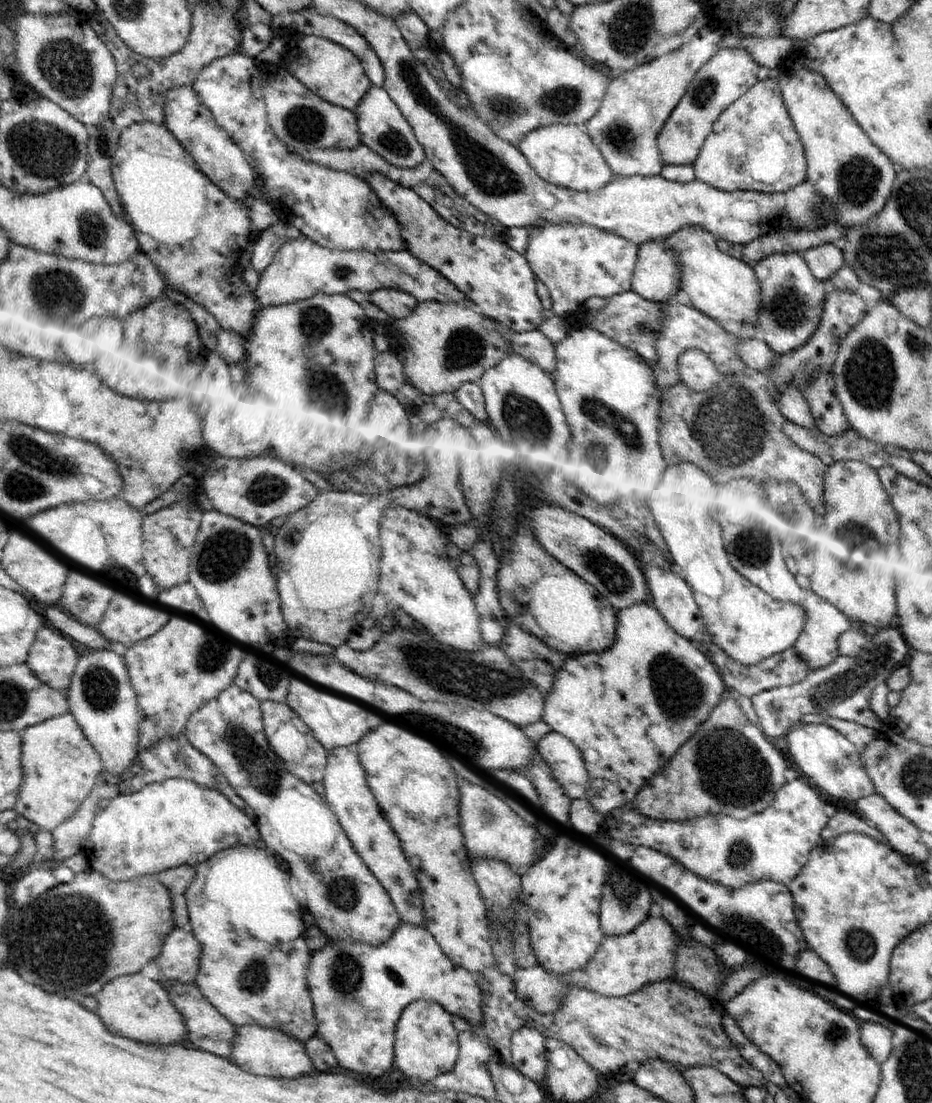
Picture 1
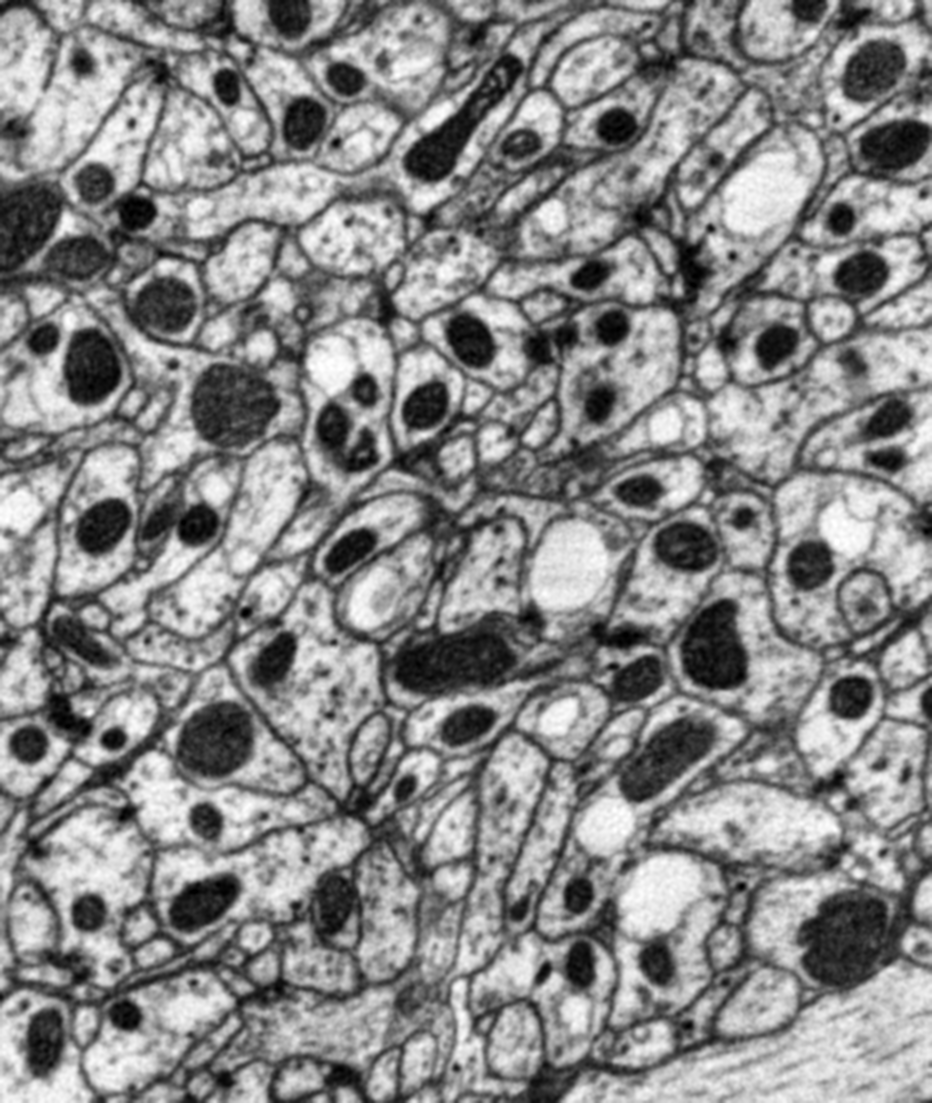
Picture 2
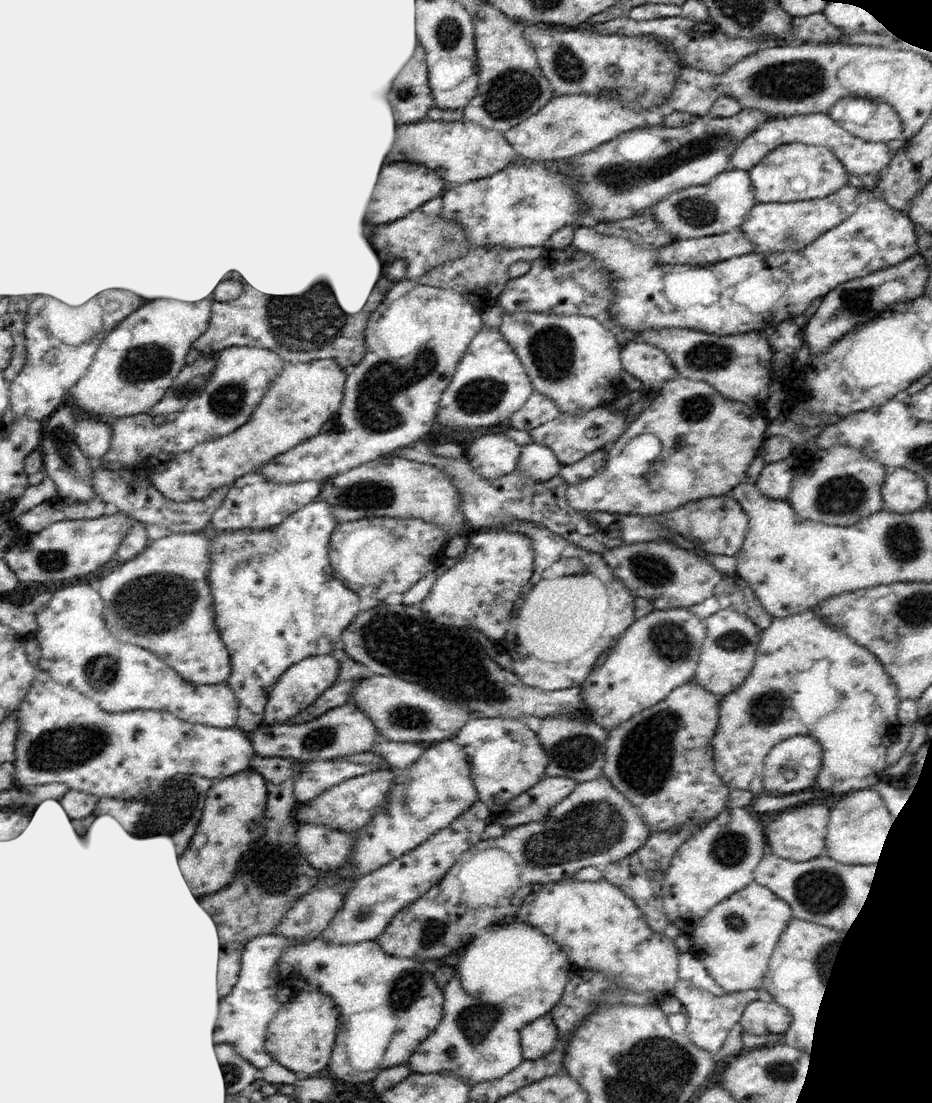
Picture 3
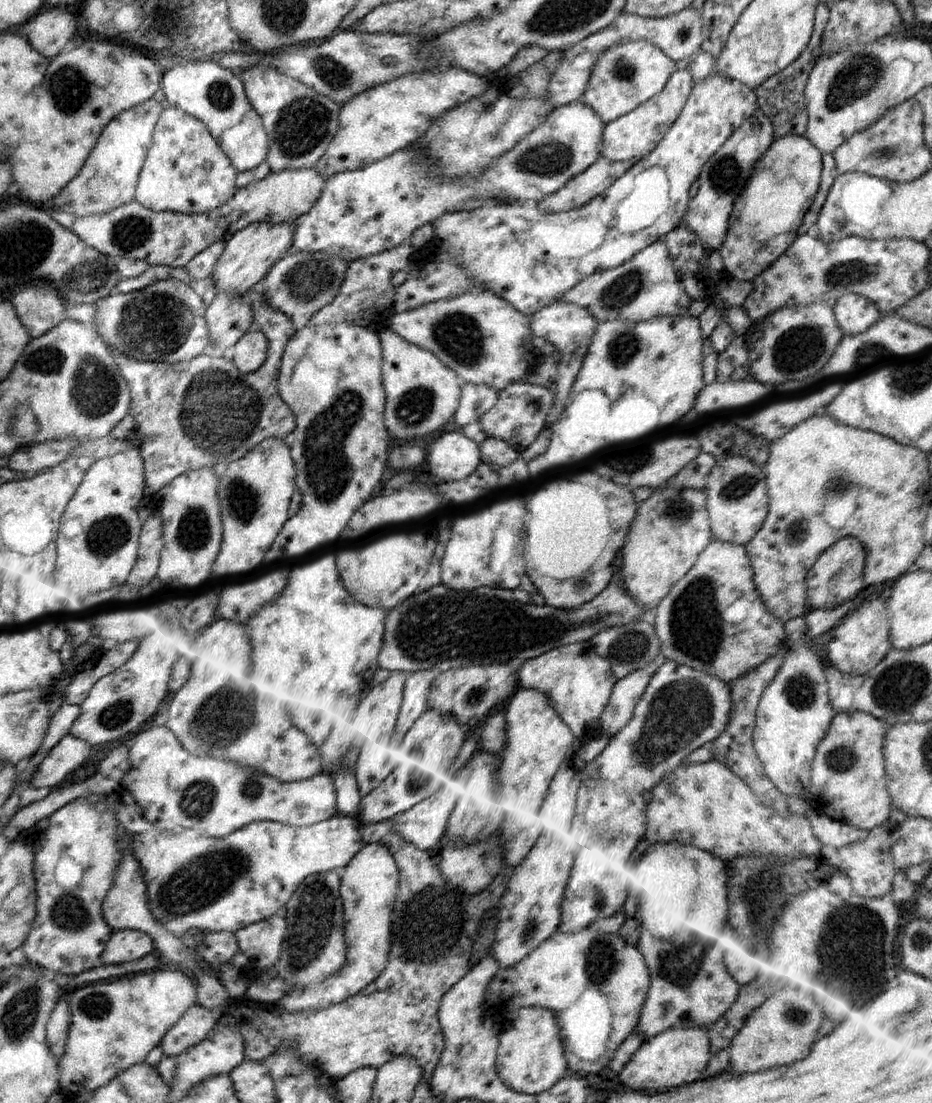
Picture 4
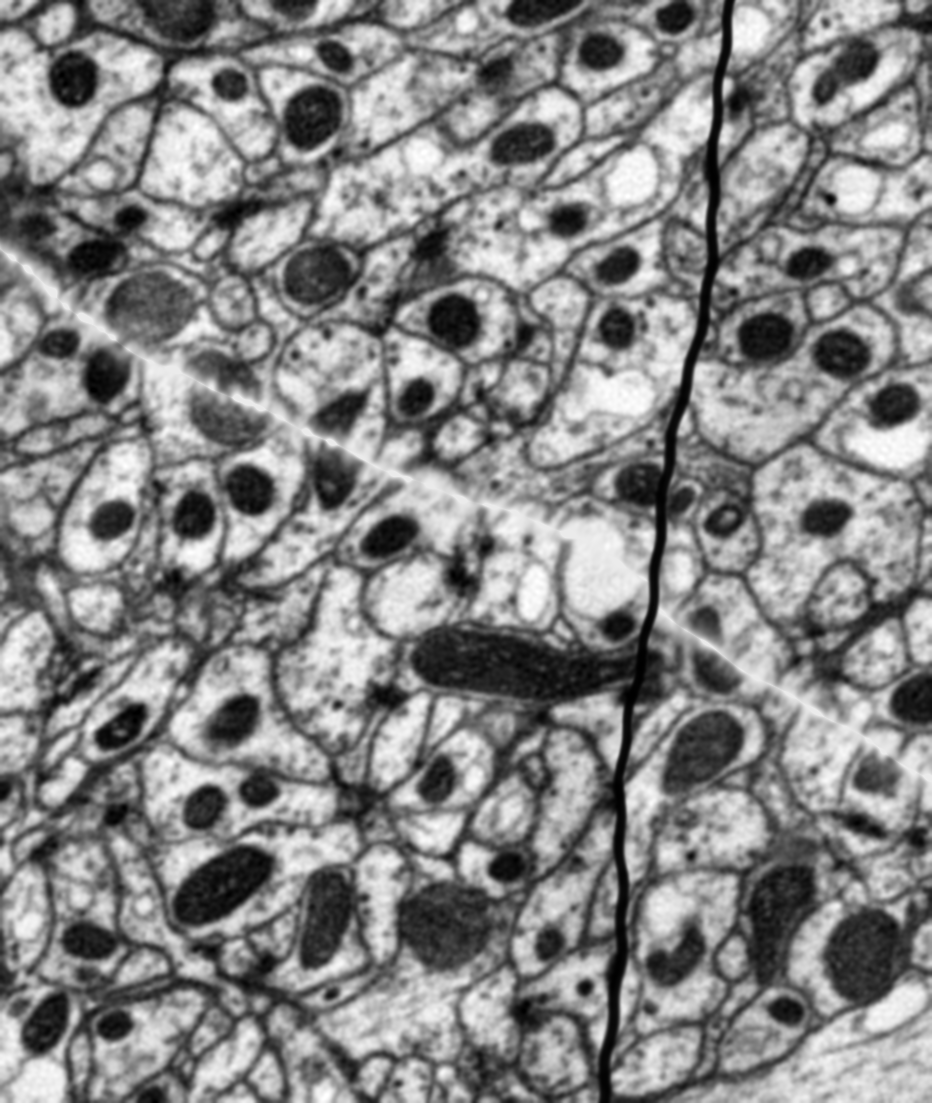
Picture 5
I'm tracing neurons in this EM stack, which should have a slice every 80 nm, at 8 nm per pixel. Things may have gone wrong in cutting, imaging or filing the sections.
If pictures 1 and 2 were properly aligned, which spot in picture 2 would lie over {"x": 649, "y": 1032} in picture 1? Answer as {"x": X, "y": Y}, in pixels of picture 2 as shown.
{"x": 310, "y": 1037}

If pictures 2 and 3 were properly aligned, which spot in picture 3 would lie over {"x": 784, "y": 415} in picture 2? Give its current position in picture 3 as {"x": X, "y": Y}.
{"x": 818, "y": 560}

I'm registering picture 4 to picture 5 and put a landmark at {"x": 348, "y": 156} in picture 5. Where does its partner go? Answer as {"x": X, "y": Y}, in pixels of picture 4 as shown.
{"x": 340, "y": 165}

